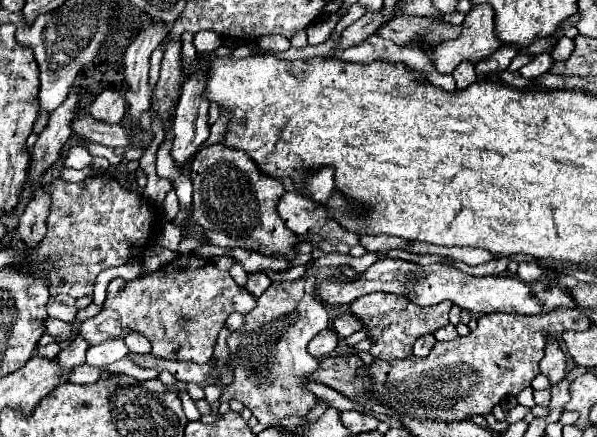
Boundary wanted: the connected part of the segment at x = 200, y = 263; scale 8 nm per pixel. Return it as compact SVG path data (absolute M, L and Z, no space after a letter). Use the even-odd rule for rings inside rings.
M191 254L191 256L179 256L171 264L137 280L113 278L107 288L105 308L95 318L85 320L79 334L83 334L85 340L89 340L89 344L101 344L105 340L125 338L127 334L137 332L151 342L151 352L155 356L167 360L187 360L187 362L205 364L207 360L213 358L213 348L227 316L233 312L249 314L253 308L255 308L255 298L245 288L237 286L237 282L231 278L229 272L221 272L215 266L215 262Z

